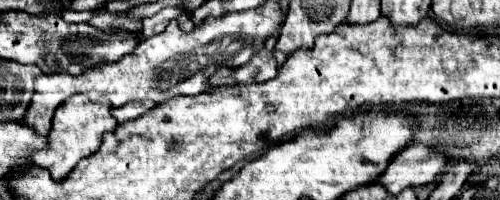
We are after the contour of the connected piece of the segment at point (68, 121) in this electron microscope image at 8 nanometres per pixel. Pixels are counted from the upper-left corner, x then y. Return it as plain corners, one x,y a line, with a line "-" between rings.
73,94
71,98
67,98
55,110
55,116
53,116
53,124
51,124
51,132
49,132
51,148
47,148
47,152
35,152
35,156
31,156
31,162
39,164
41,168
47,168
51,172
51,176
55,176
55,180
69,176
69,172
75,168
75,164
81,158
91,156
101,148
103,134
115,132
115,128
119,126
119,122
111,114
111,108
113,106
107,100
91,102
85,94

